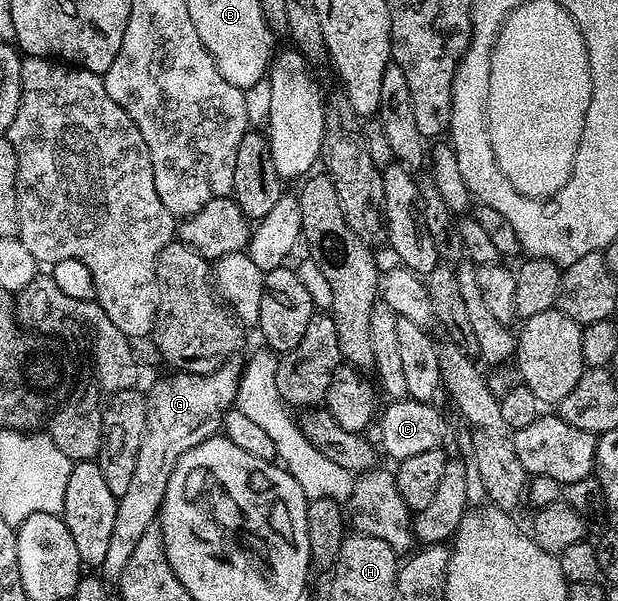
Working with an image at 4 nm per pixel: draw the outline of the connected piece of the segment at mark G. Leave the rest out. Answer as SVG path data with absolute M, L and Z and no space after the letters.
M234 363L221 365L211 373L180 373L177 371L169 374L171 377L162 377L151 389L148 389L146 399L146 430L140 451L136 455L136 471L132 471L132 480L128 483L128 492L118 498L116 507L116 527L111 542L108 543L108 552L104 563L100 567L103 578L117 579L122 576L124 567L128 567L128 558L132 556L132 550L136 543L140 543L144 531L154 525L159 518L164 499L164 491L168 489L168 479L172 477L172 471L180 459L192 447L196 447L201 441L215 436L223 428L227 411L238 400L238 383L240 380L239 366Z

